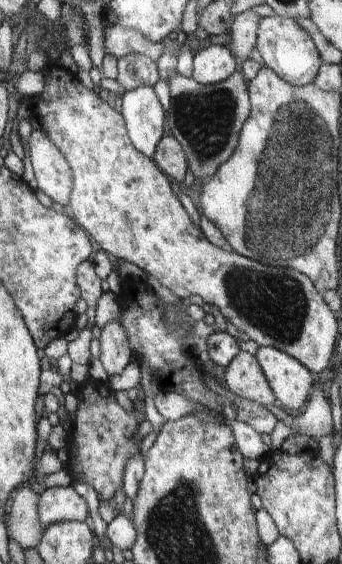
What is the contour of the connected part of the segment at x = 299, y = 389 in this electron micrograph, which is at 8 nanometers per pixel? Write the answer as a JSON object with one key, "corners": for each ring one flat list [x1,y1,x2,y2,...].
{"corners":[[259,347,255,358,281,407,297,410,308,402,316,379,308,368,273,347]]}

